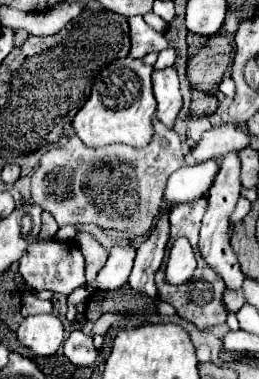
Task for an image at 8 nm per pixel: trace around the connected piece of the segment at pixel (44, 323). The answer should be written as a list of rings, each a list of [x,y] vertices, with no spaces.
[[[54,314],[28,316],[16,330],[20,344],[28,346],[38,356],[54,354],[64,342],[64,326]]]

